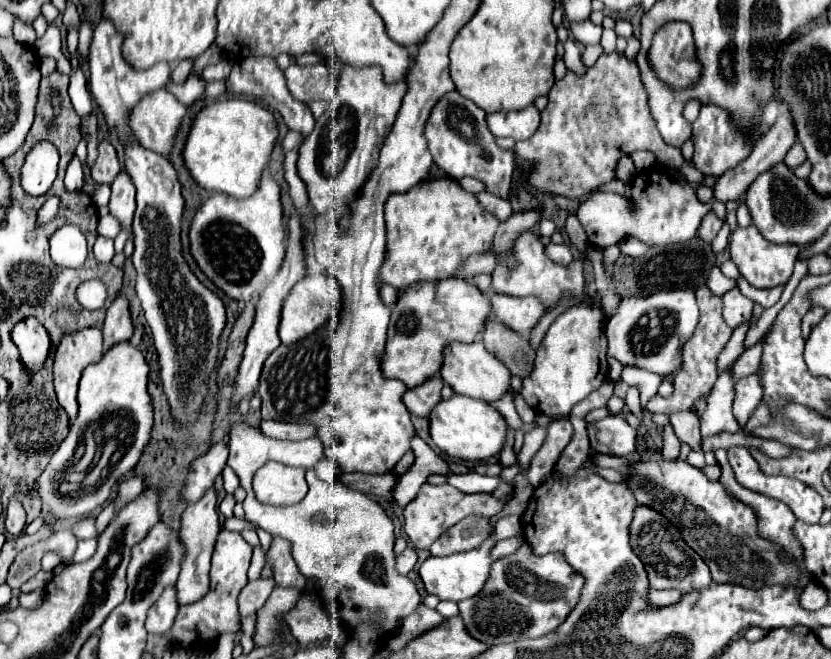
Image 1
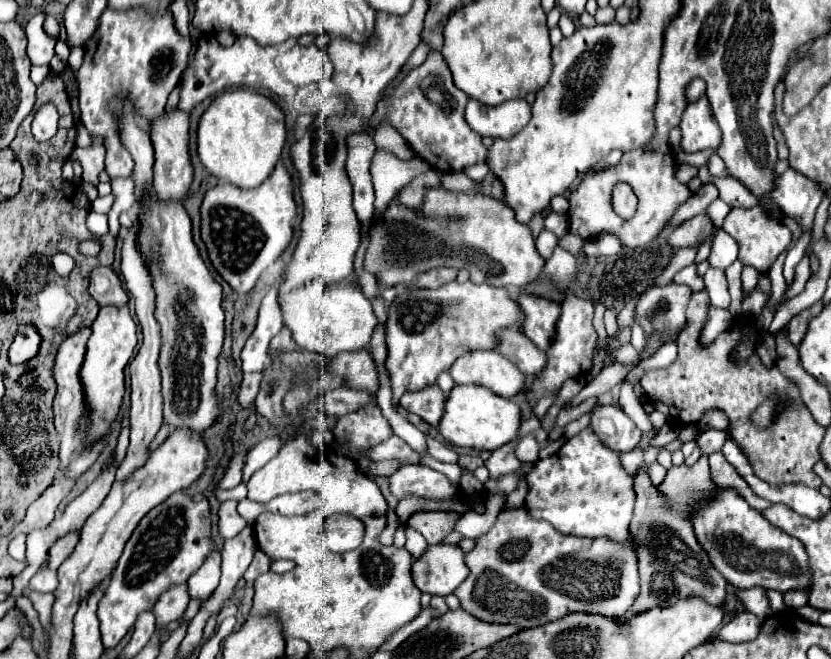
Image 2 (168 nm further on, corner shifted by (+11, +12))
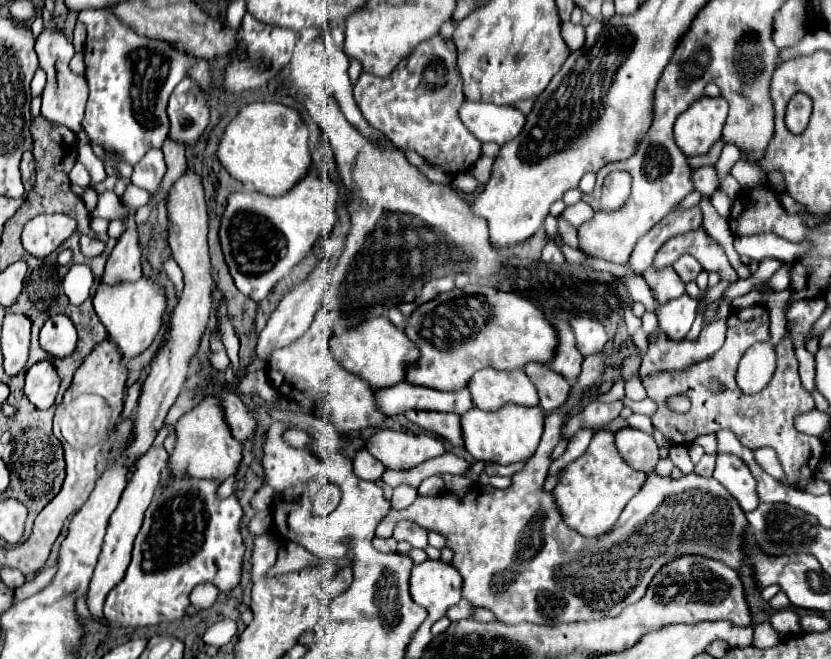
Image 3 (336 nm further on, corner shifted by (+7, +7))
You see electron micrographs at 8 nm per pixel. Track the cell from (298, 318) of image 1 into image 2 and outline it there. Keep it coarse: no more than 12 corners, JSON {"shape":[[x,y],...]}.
{"shape":[[353,280],[283,298],[283,324],[323,356],[371,348],[379,326]]}

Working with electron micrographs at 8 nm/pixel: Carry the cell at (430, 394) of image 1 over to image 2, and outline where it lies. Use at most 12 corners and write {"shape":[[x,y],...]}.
{"shape":[[439,386],[405,392],[399,406],[437,428],[447,394]]}

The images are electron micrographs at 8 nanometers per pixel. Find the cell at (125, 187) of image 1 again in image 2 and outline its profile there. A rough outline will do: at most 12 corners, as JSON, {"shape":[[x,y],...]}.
{"shape":[[105,10],[77,70],[81,122],[131,176],[111,100],[153,122],[191,40],[171,12]]}

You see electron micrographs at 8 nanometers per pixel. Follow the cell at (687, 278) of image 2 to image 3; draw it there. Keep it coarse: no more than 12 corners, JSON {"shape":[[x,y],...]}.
{"shape":[[649,267],[645,277],[657,303],[685,293],[671,267]]}

